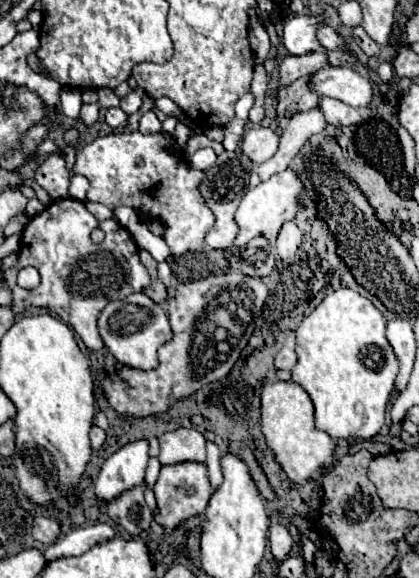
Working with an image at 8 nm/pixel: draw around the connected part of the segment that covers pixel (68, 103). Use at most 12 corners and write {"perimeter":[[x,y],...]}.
{"perimeter":[[62,88],[60,110],[78,122],[82,106],[78,88]]}

